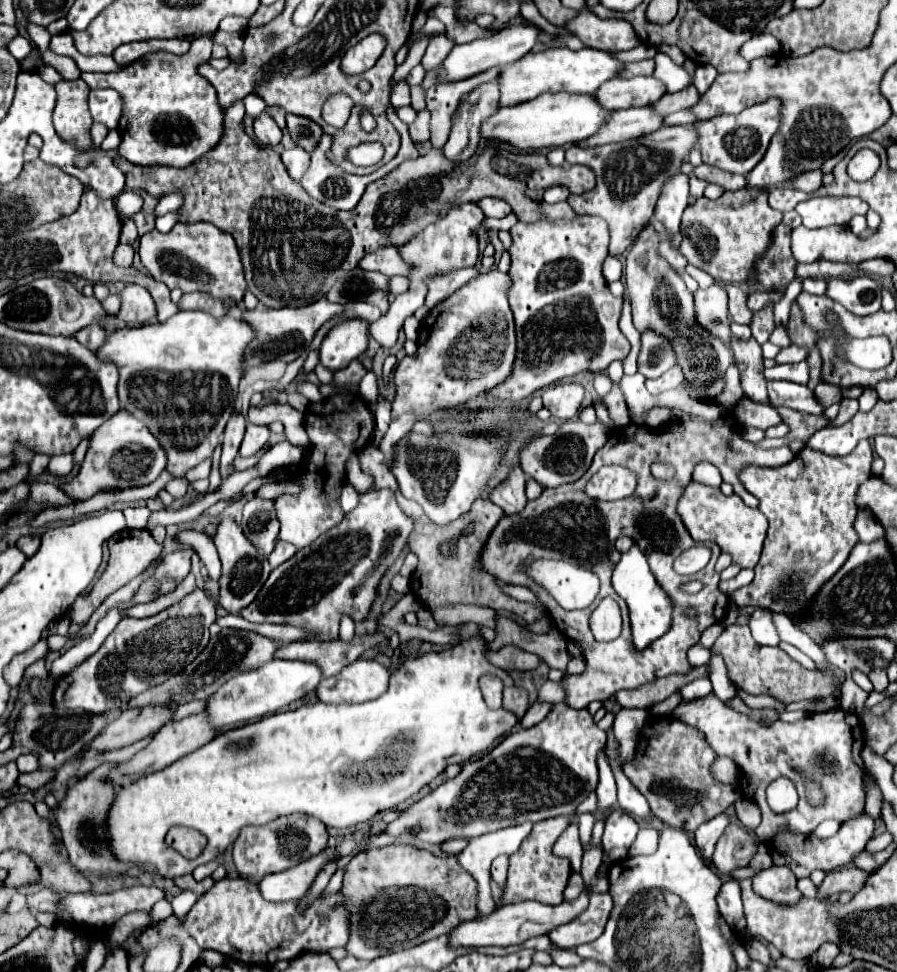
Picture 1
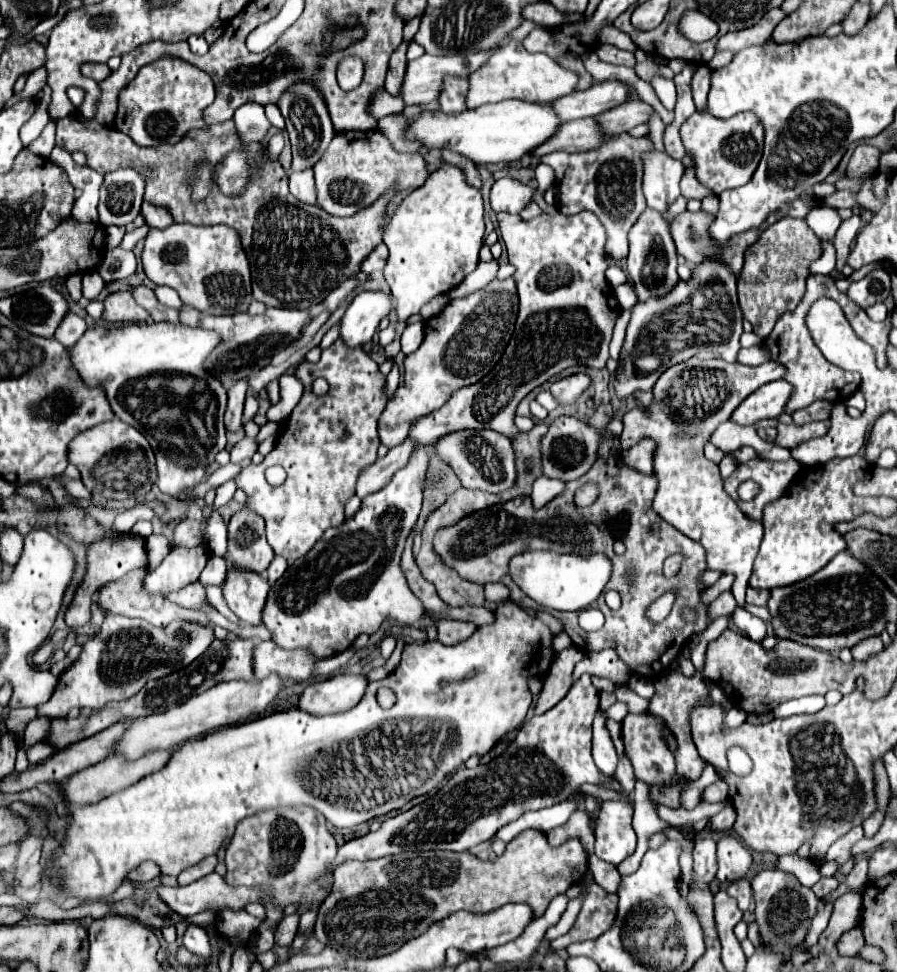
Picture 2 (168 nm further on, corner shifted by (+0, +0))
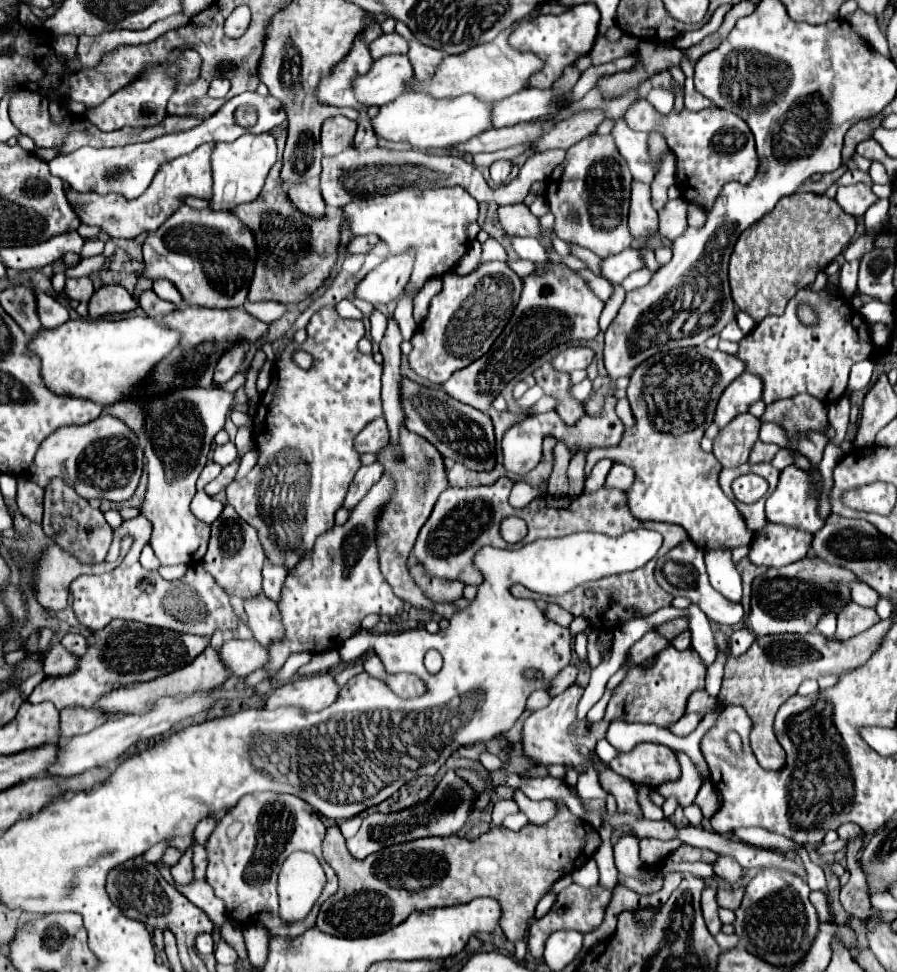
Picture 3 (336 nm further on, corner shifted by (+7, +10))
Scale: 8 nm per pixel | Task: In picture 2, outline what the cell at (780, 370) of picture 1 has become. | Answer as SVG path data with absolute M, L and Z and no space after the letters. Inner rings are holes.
M694 357L662 373L652 389L656 401L650 407L650 413L642 413L638 407L634 407L622 419L622 449L636 445L642 437L650 437L658 443L654 473L658 475L660 485L654 499L654 511L678 531L702 543L708 557L708 569L718 569L720 573L732 573L736 577L730 591L738 607L744 603L744 593L752 575L752 565L758 555L764 527L762 521L748 519L740 511L738 503L722 489L718 465L704 457L702 447L710 439L712 431L730 419L734 409L750 393L770 381L782 379L784 373L786 367L774 361L750 367L742 363L732 365L722 359ZM700 417L704 417L704 423L696 423Z

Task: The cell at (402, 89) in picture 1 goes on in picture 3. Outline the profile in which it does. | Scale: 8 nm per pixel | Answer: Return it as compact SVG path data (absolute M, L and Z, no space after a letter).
M383 33L381 37L377 37L377 41L369 45L369 53L373 59L391 53L405 53L405 51L407 51L407 41L399 33Z

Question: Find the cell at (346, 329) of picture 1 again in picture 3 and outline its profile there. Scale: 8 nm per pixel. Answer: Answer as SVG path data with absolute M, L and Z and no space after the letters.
M407 249L407 253L387 257L357 285L355 295L373 305L389 303L401 297L401 293L409 283L413 263L415 263L415 253L411 253L411 249Z

